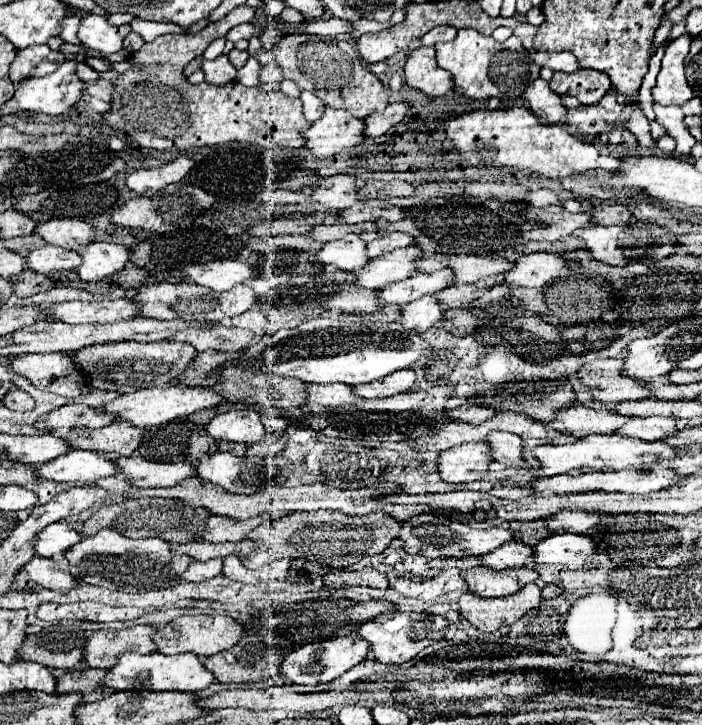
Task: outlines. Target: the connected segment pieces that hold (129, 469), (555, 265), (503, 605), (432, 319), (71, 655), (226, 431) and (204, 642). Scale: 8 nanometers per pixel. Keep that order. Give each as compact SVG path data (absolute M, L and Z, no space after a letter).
M118 457L122 477L130 479L134 487L172 487L196 473L196 465L190 461L160 463L144 457Z
M530 253L520 257L512 271L506 273L506 283L518 283L522 287L544 287L556 279L566 278L571 268L558 253Z
M536 583L524 585L524 589L520 589L518 593L500 599L484 599L474 593L464 593L458 599L460 613L464 615L464 619L484 633L514 623L524 613L536 609L538 603L540 603L540 587Z
M422 297L402 309L400 323L412 331L428 331L434 325L444 323L444 307L436 297Z
M30 627L28 637L18 651L24 661L36 661L50 669L72 669L84 661L86 633L60 627Z
M232 409L228 413L220 413L208 423L206 431L218 441L224 439L246 445L258 443L268 435L264 417L252 409Z
M196 615L196 617L178 617L170 621L164 629L158 629L158 633L154 635L154 641L158 645L158 653L164 653L164 655L190 651L190 653L196 653L198 657L210 657L236 645L242 633L244 633L242 625L238 625L238 621L234 621L232 617Z

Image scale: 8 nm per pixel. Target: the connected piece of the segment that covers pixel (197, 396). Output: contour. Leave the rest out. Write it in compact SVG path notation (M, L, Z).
M168 385L166 389L162 387L152 387L152 389L138 389L134 393L126 393L120 395L118 399L114 399L112 403L104 405L106 413L114 413L118 415L120 421L130 421L136 427L152 427L152 425L162 425L162 423L170 423L174 419L192 415L200 409L208 409L208 407L216 407L222 401L226 401L220 393L216 393L214 389L206 389L206 387L188 387L188 385Z

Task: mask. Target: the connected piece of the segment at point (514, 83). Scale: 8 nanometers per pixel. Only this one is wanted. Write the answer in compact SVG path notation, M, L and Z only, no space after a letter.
M460 27L454 41L436 43L436 61L442 69L450 71L456 87L462 87L464 95L470 99L514 99L520 97L524 87L532 79L532 71L536 69L534 61L526 57L526 49L522 47L518 37L510 37L504 43L498 43L492 37L486 37L470 27Z

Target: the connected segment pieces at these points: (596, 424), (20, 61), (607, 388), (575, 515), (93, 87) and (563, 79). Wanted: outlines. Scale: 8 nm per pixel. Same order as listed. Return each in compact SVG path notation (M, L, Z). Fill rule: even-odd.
M572 405L562 409L562 413L558 413L558 417L548 425L566 435L588 437L594 433L610 435L622 425L626 425L630 419L632 417L624 417L608 409L590 409L586 405Z
M48 45L26 47L26 49L20 49L14 61L10 63L10 79L16 83L22 77L48 75L54 69L58 69L58 65L62 65L64 61L66 57L58 51L52 51Z
M622 359L592 361L582 365L578 375L586 383L592 397L604 403L622 403L650 397L650 387L646 387L646 381L622 373Z
M560 511L548 519L548 529L552 533L590 533L602 521L602 513L594 511Z
M94 81L94 83L84 83L84 95L90 95L90 97L102 97L104 101L110 99L110 93L112 93L112 85L110 81Z
M578 69L576 73L556 73L550 81L552 89L564 89L566 95L576 97L584 105L598 103L610 91L610 79L594 69Z

